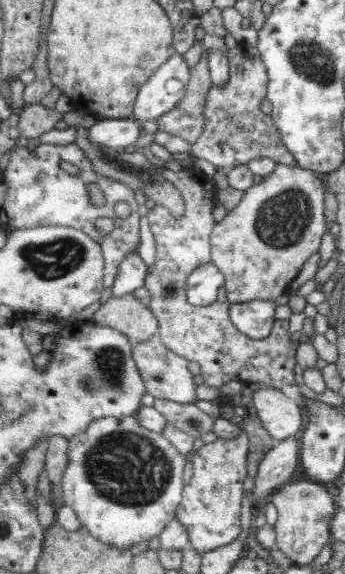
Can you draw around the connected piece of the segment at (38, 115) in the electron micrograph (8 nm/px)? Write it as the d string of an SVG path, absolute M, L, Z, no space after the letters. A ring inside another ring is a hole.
M40 103L25 104L19 112L18 130L26 139L38 139L63 120L63 113L48 109Z

